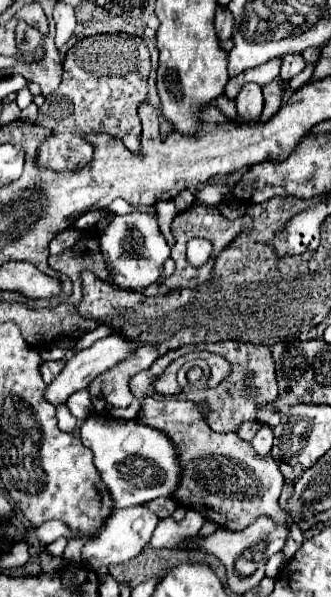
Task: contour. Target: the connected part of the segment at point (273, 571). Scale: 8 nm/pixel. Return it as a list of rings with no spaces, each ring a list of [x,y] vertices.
[[[281,552],[270,557],[270,559],[266,562],[265,575],[272,578],[278,577],[282,567],[284,566],[284,560],[284,555]]]

